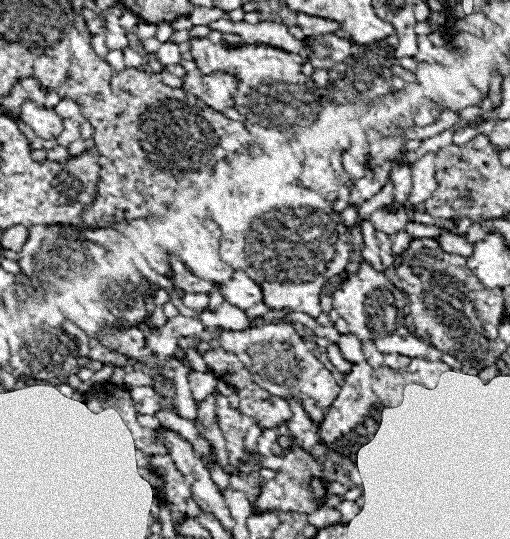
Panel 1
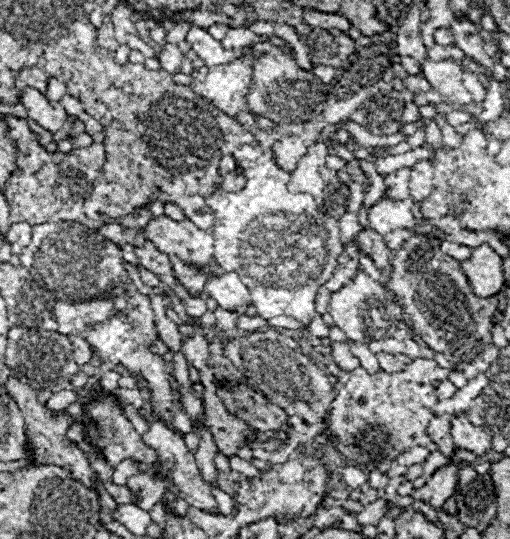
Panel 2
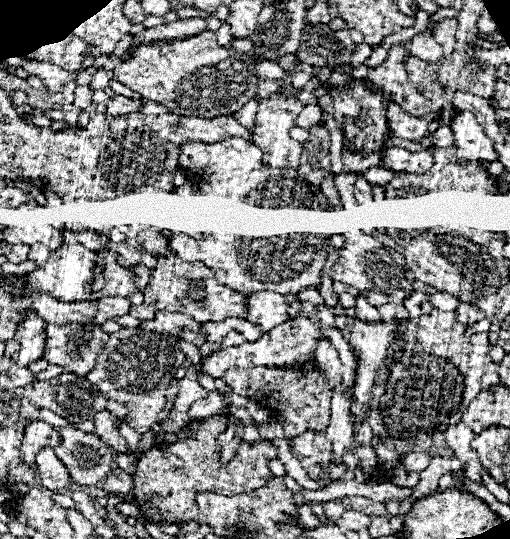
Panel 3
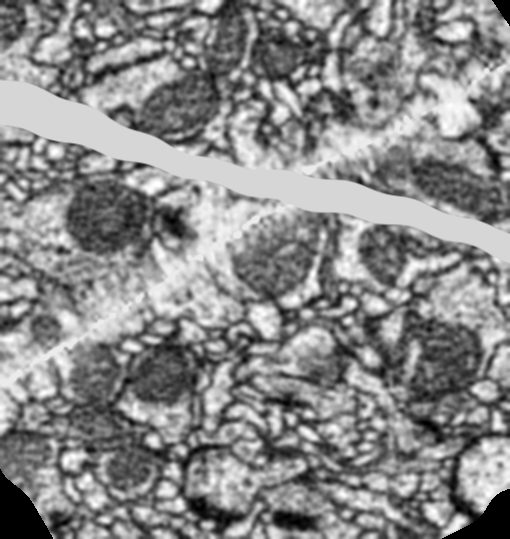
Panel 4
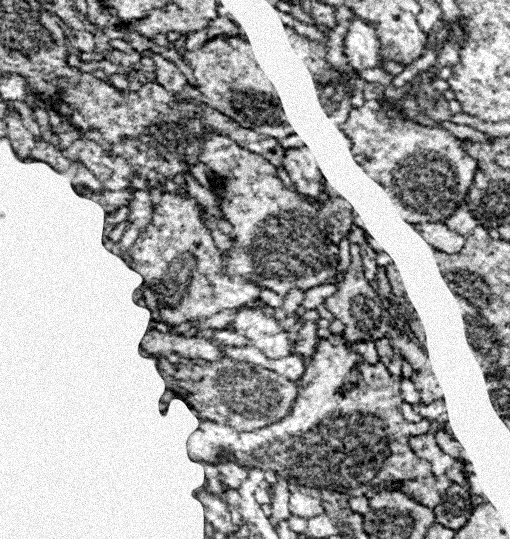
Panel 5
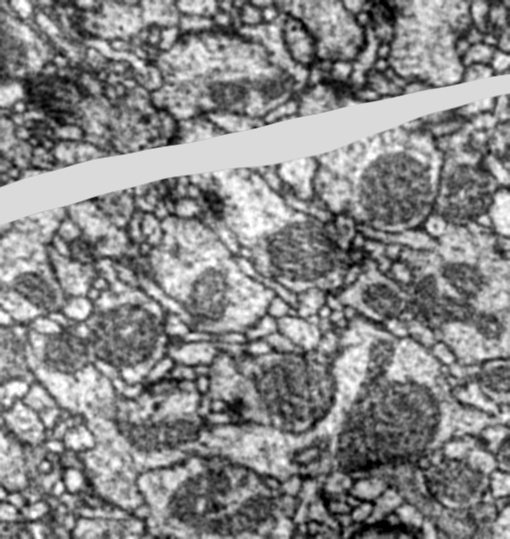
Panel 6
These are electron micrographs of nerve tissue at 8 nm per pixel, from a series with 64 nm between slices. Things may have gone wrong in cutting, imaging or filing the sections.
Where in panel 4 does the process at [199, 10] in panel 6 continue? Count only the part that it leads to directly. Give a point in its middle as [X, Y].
[83, 29]

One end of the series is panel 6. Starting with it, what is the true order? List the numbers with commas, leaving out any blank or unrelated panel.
6, 5, 3, 4, 1, 2

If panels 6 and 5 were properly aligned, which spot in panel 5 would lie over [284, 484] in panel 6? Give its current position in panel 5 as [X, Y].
[228, 477]

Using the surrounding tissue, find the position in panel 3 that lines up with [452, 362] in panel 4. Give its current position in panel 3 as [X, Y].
[430, 396]

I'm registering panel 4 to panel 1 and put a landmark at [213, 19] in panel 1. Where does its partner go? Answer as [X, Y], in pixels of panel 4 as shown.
[79, 64]

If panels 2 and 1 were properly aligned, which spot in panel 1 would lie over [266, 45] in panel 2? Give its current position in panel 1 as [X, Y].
[261, 48]

